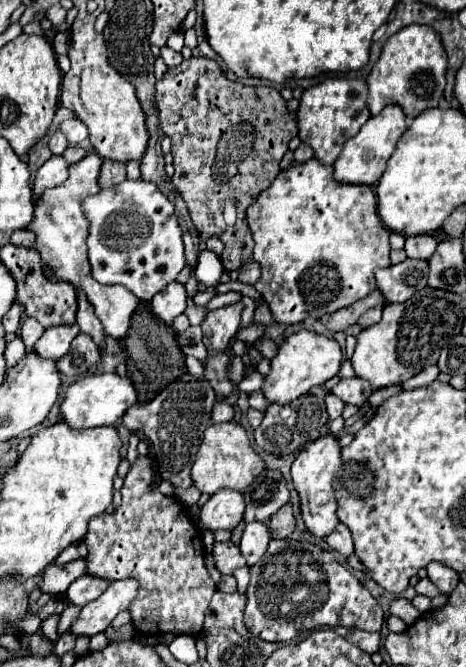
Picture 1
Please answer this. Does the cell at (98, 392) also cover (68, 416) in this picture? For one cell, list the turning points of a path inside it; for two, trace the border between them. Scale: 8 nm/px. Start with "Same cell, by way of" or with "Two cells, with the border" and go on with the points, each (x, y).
Same cell, by way of (88, 387)

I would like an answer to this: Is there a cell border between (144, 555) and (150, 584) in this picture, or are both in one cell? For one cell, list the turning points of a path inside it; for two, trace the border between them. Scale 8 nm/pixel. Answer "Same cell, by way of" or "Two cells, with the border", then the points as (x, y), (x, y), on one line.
Same cell, by way of (143, 573)

